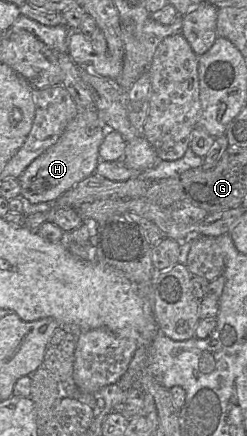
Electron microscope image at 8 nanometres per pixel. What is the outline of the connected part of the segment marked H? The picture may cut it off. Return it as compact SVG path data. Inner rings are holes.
M97 110L78 111L59 139L37 157L18 177L21 198L30 204L56 201L81 180L95 173L100 161L99 147L108 129L99 119Z

